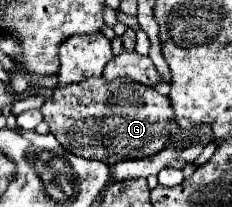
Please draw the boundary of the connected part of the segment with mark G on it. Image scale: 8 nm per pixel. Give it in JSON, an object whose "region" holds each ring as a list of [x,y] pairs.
{"region":[[[88,78],[80,84],[56,86],[54,96],[46,98],[42,114],[44,122],[50,126],[50,132],[68,152],[90,160],[100,160],[108,166],[122,160],[140,160],[146,156],[154,156],[156,152],[166,148],[168,140],[176,134],[176,130],[180,130],[180,126],[176,124],[176,116],[172,116],[170,100],[158,94],[154,88],[148,88],[134,80],[106,82],[104,78]]]}

